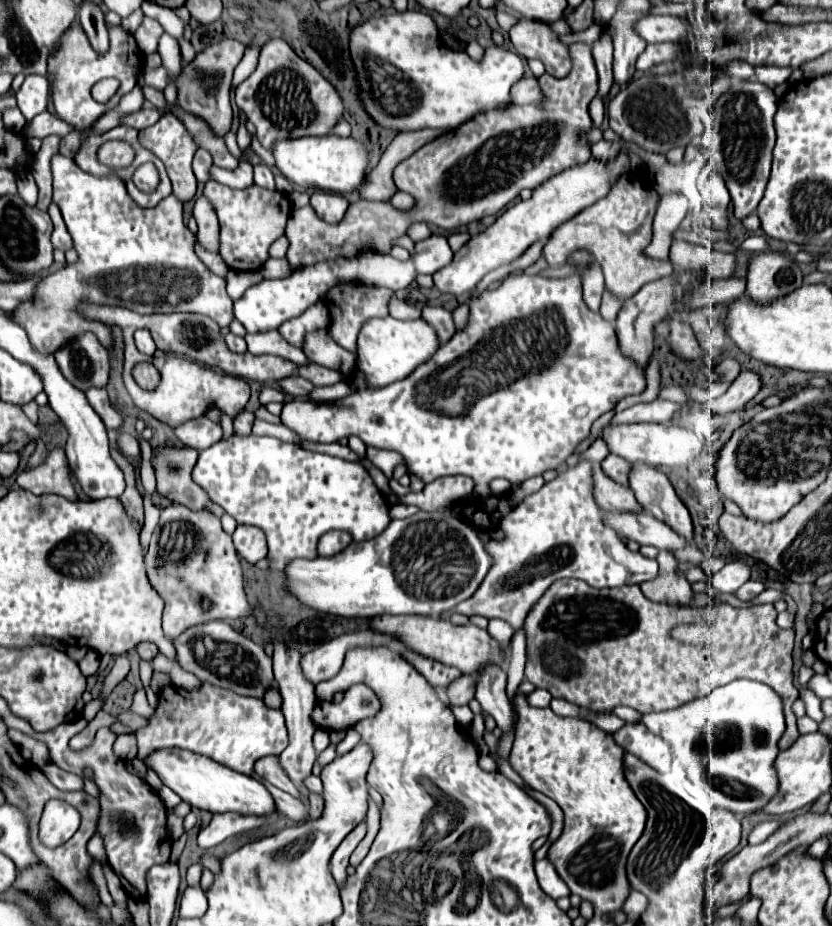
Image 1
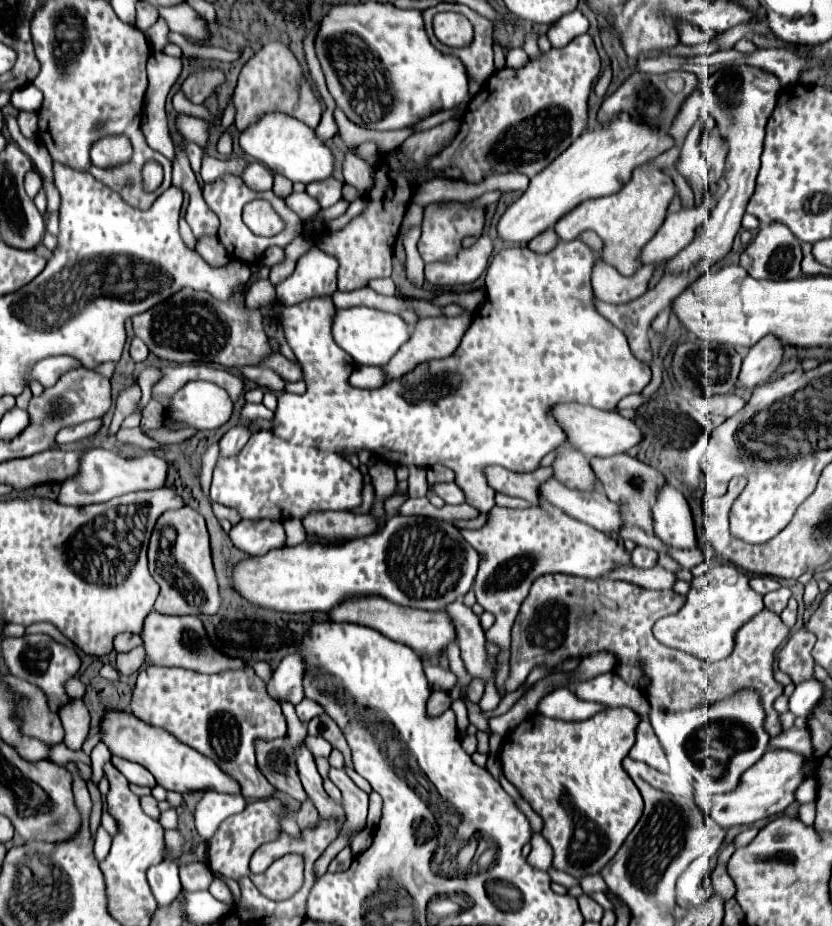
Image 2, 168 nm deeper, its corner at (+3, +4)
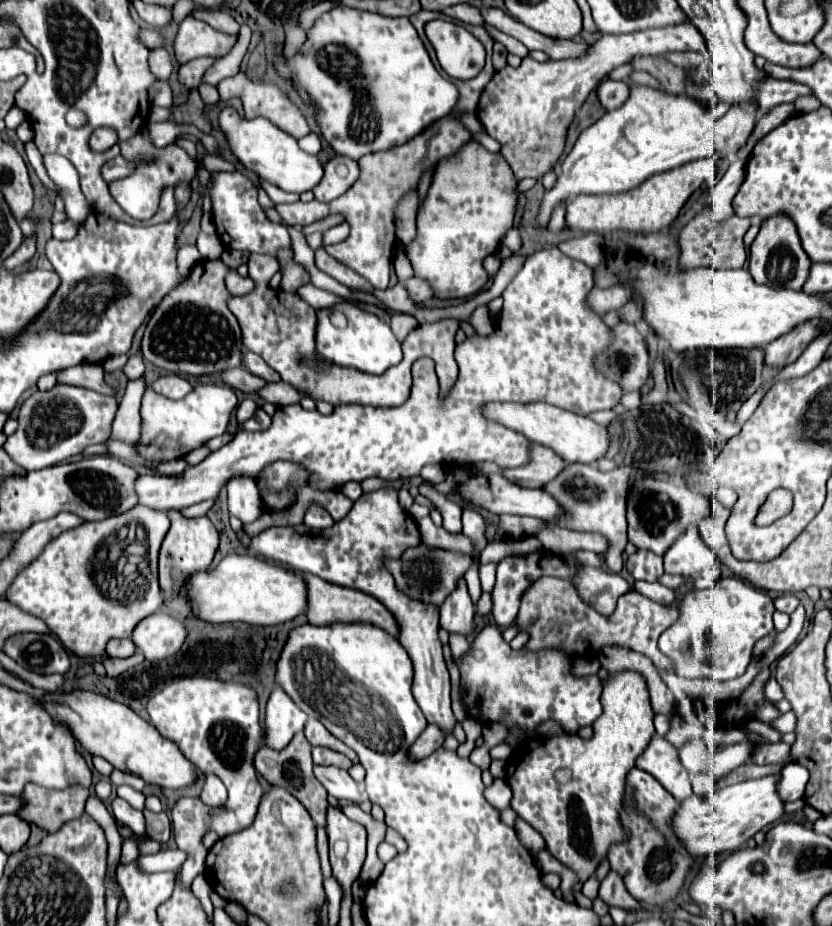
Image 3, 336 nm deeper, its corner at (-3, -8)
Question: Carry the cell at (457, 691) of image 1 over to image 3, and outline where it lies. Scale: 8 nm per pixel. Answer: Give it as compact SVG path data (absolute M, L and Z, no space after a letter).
M427 724L427 728L423 730L423 734L417 738L417 742L411 746L411 756L413 758L425 758L431 752L435 752L445 740L445 732L441 732L441 728L437 728L435 724Z

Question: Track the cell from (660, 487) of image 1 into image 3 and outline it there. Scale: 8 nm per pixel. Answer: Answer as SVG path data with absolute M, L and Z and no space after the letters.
M691 524L665 552L665 572L667 574L695 576L703 568L709 568L715 564L717 564L717 556L701 540L699 528L695 524Z

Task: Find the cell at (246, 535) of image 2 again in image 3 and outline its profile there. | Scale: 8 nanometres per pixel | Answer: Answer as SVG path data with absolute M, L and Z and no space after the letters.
M381 488L371 494L363 494L351 508L351 512L325 530L311 530L305 524L299 526L273 526L251 538L249 552L255 558L273 560L287 564L295 572L315 574L327 582L357 588L381 600L393 616L397 616L401 634L399 642L407 650L415 668L413 696L423 710L427 722L435 722L445 734L451 734L455 726L455 716L451 712L451 682L443 660L443 646L437 638L439 630L439 610L421 602L413 602L403 596L393 582L393 576L381 568L381 558L397 558L405 548L417 546L421 542L417 522L399 506L395 488Z

